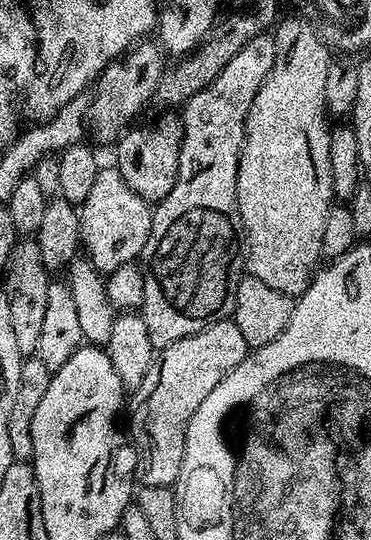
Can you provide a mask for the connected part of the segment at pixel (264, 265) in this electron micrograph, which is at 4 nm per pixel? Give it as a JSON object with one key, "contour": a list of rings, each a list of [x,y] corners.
{"contour":[[[292,16],[289,20],[281,19],[275,25],[274,35],[276,45],[274,46],[274,66],[266,74],[262,86],[258,86],[258,94],[254,94],[254,102],[250,102],[248,117],[244,123],[244,145],[240,151],[238,162],[238,182],[236,183],[236,201],[239,204],[240,223],[244,233],[244,257],[247,273],[262,280],[266,286],[273,287],[279,293],[298,298],[307,290],[319,265],[318,260],[323,257],[322,239],[326,228],[326,215],[333,205],[333,178],[330,174],[330,142],[332,133],[330,131],[329,117],[326,115],[324,106],[324,95],[326,94],[326,70],[330,63],[328,56],[329,45],[320,41],[320,36],[304,20]]]}

